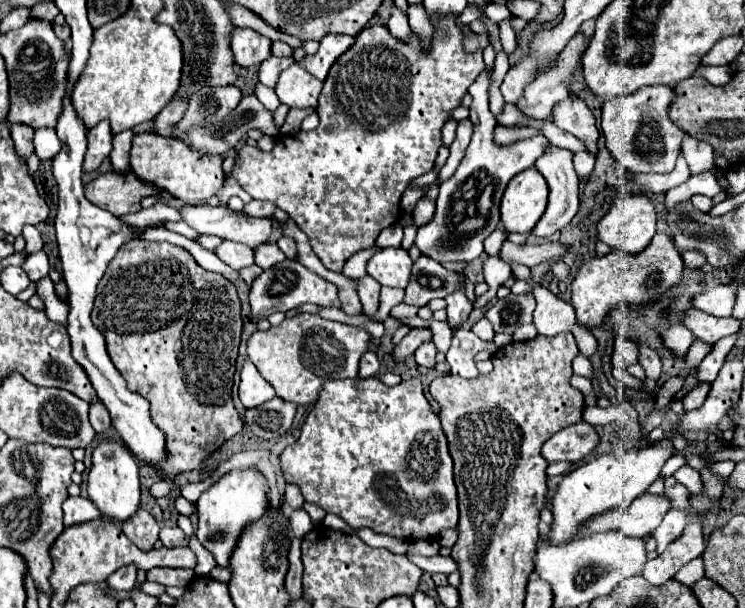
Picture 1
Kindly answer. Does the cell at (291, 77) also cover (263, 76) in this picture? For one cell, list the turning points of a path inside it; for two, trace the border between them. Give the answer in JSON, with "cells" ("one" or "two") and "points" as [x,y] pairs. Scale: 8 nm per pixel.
{"cells":"two","points":[[275,89],[280,74],[295,62]]}

